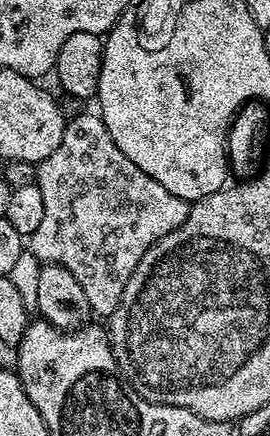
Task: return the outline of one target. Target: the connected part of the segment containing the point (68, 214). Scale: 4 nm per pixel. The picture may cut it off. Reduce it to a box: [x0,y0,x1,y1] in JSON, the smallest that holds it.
[28,113,191,316]

